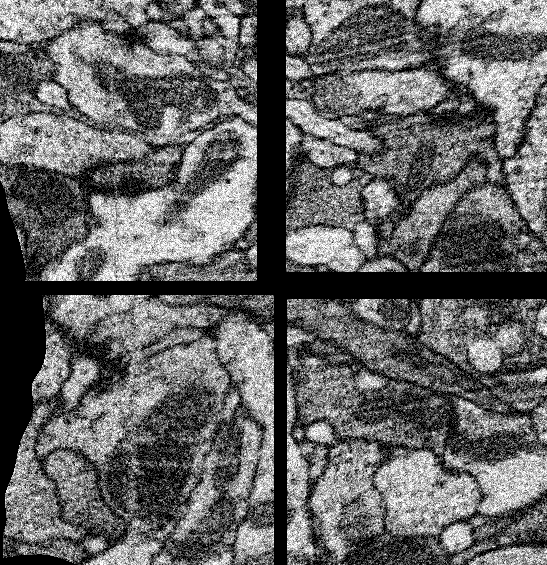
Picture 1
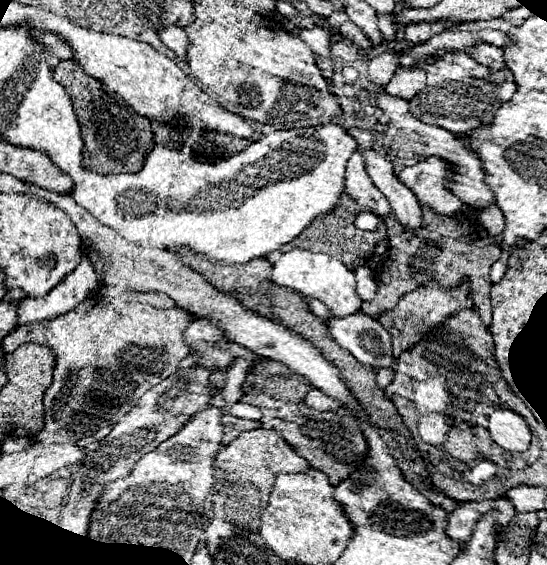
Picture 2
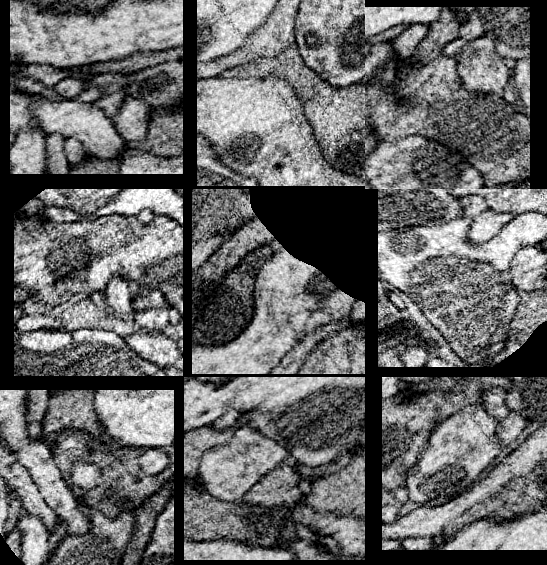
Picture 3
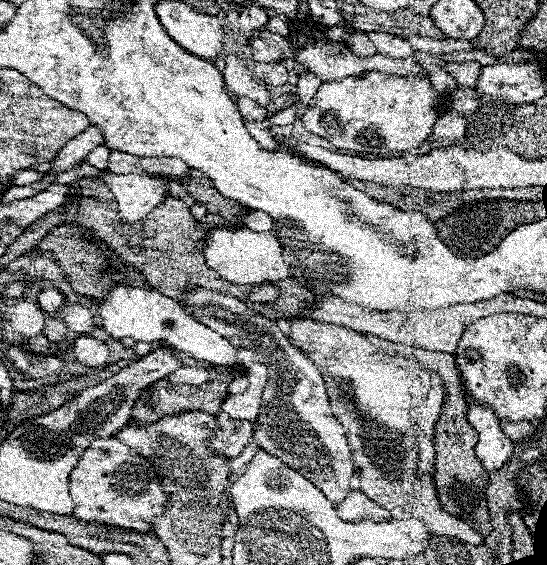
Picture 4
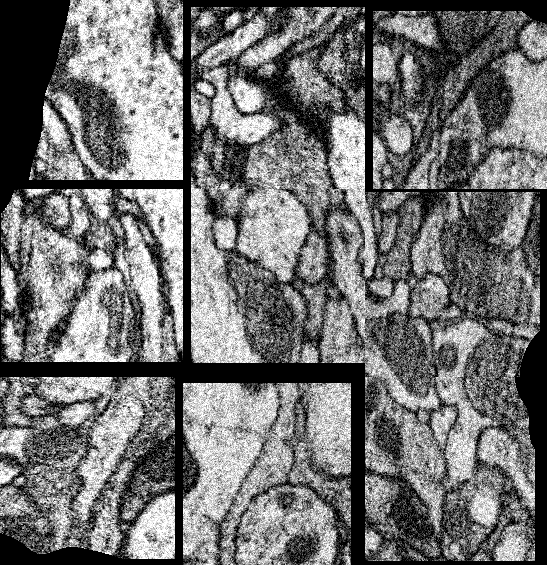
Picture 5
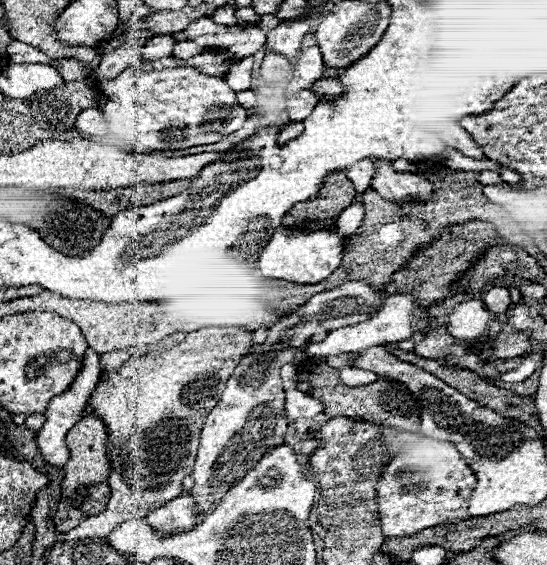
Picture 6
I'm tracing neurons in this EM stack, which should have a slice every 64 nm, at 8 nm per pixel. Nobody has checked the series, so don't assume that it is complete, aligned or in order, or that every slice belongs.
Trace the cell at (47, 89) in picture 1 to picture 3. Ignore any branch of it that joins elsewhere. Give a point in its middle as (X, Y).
(509, 429)

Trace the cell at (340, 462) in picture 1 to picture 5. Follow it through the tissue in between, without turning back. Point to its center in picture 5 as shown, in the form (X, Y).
(479, 280)

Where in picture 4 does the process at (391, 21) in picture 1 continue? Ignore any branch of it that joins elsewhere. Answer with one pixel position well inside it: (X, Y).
(192, 31)

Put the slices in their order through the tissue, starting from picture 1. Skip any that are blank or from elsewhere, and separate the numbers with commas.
1, 2, 6, 4, 5, 3

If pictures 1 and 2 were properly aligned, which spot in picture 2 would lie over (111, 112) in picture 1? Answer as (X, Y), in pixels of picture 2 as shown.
(217, 75)

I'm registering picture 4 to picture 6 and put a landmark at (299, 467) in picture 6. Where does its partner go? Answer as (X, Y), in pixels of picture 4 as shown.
(247, 467)

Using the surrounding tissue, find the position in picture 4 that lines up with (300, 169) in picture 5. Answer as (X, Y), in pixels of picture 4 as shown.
(161, 262)

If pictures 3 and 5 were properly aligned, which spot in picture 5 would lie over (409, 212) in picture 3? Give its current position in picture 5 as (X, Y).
(423, 370)

